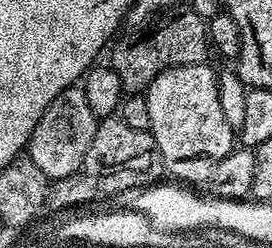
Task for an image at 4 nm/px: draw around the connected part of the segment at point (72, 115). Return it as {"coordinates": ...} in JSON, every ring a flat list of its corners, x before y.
{"coordinates":[[73,86,62,90,50,106,46,106,46,114,38,118,38,126,34,126,32,137,28,139,26,155,46,174,49,181,66,178,70,174,81,171,86,158,86,150,90,150,90,138,94,138,94,130,98,123,90,110,90,102,86,102,83,87]]}

